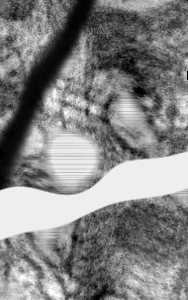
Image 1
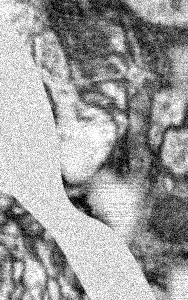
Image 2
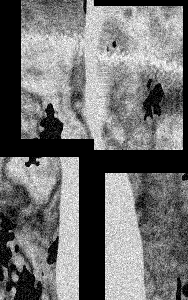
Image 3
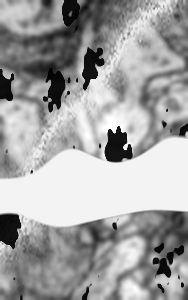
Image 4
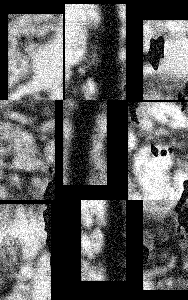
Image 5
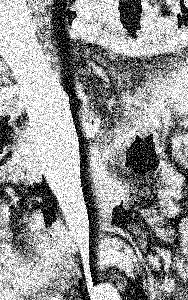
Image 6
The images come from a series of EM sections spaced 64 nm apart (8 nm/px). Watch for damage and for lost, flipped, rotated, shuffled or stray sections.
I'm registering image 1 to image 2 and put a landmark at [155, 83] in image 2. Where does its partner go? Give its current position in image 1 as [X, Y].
[95, 68]

